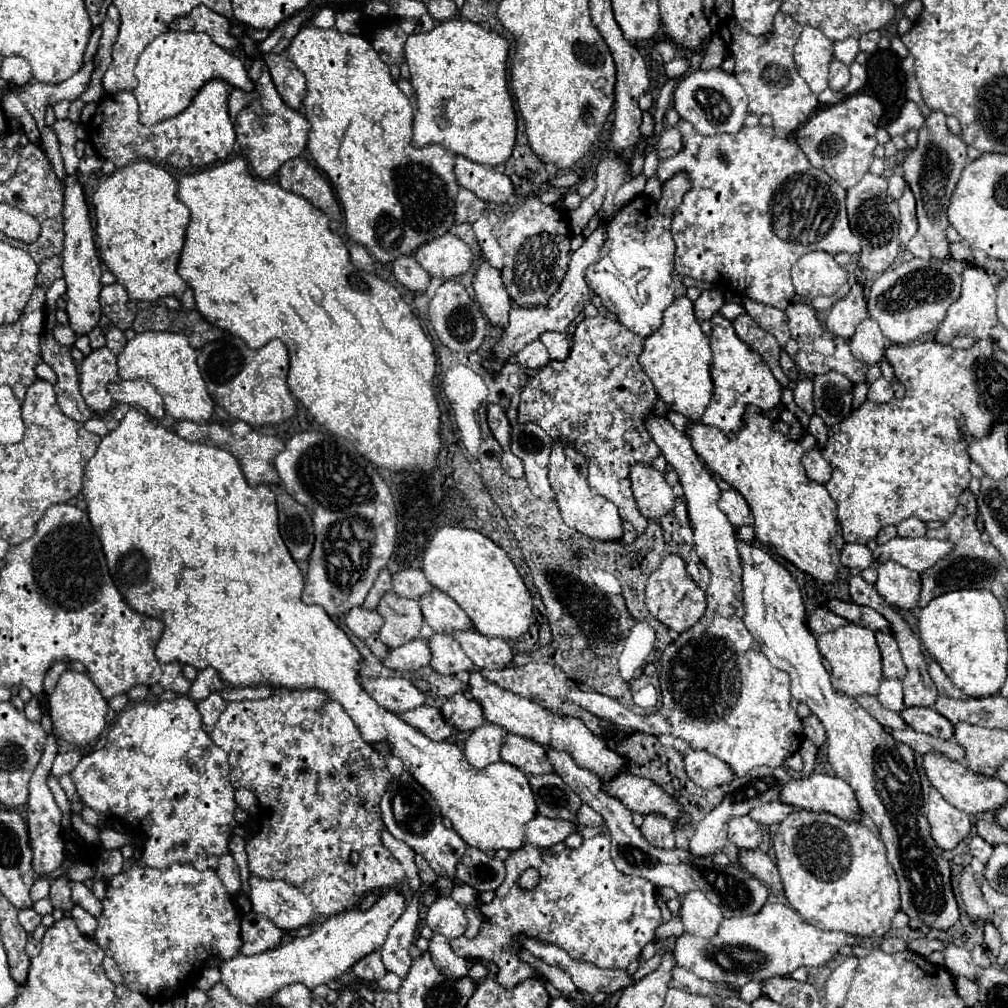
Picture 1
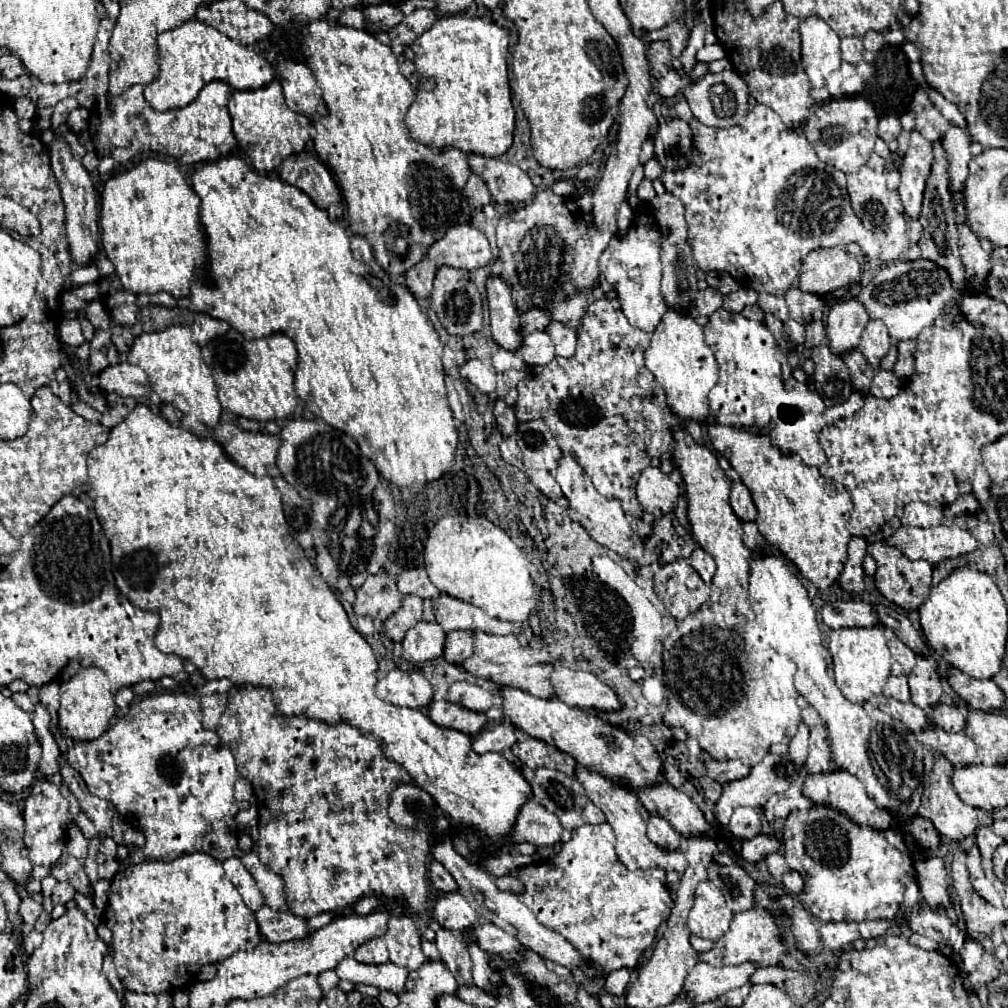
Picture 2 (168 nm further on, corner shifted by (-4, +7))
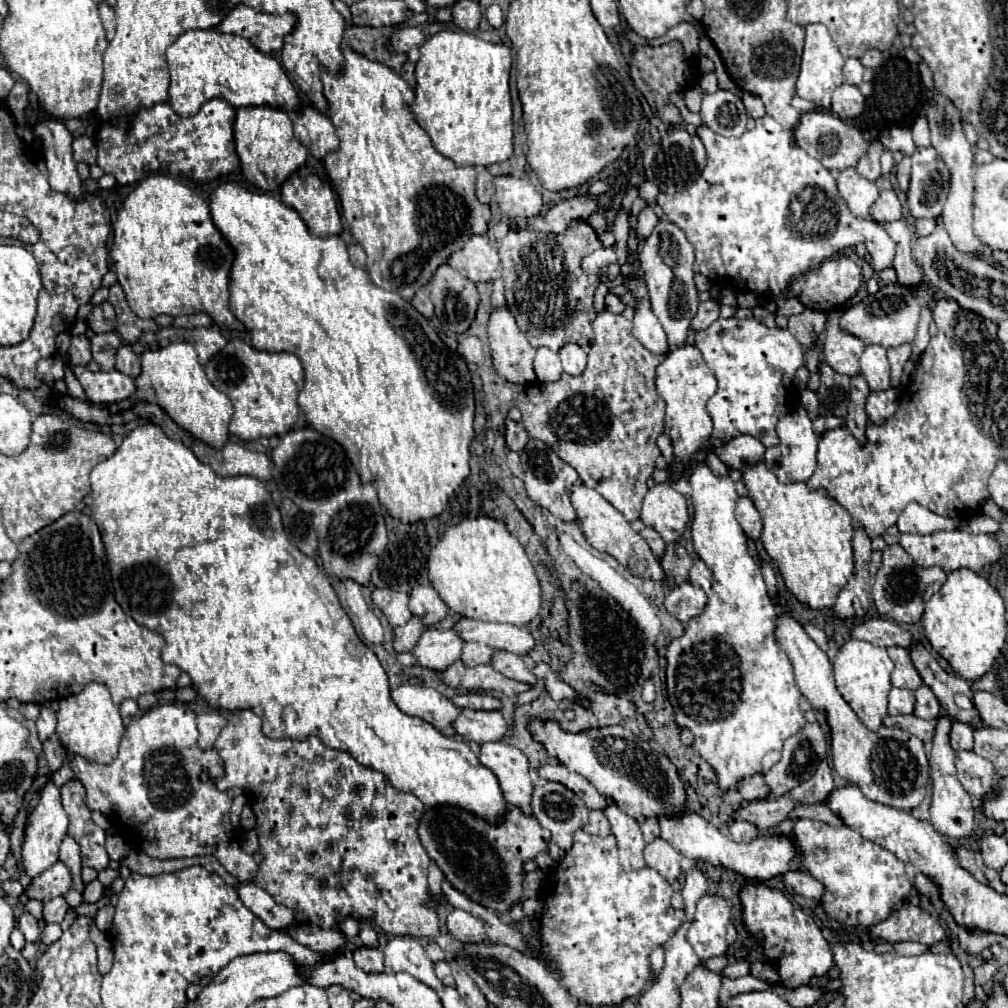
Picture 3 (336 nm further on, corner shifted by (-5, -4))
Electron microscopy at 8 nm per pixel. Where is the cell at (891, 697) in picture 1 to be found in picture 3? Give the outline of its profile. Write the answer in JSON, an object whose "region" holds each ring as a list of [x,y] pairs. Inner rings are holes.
{"region":[[[891,688],[889,692],[889,714],[897,716],[897,714],[911,714],[915,706],[915,698],[913,698],[913,690],[907,688]]]}

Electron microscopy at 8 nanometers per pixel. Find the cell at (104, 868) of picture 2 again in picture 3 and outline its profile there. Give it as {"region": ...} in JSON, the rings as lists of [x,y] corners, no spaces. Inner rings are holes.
{"region":[[[93,880],[93,882],[89,882],[87,888],[85,888],[83,902],[97,902],[101,896],[103,896],[103,884],[101,884],[99,880]]]}

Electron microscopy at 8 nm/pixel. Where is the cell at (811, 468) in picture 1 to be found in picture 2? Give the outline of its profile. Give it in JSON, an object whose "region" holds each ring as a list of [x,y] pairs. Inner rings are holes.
{"region":[[[778,419],[770,429],[770,441],[784,455],[798,455],[810,467],[822,467],[826,463],[826,455],[816,441],[816,433],[802,419]]]}

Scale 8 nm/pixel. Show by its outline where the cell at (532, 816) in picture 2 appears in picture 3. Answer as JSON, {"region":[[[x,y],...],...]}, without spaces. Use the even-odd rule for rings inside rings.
{"region":[[[435,806],[427,808],[427,814],[423,814],[419,838],[429,858],[437,862],[445,878],[457,890],[465,892],[471,900],[491,908],[493,912],[507,914],[523,894],[523,862],[535,858],[539,852],[547,852],[551,832],[543,828],[533,814],[523,814],[519,806],[511,806],[503,822],[497,826],[455,806]]]}

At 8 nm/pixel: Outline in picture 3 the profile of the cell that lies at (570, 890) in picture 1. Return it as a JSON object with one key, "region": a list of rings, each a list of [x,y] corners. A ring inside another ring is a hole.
{"region":[[[585,830],[573,834],[573,846],[561,860],[555,872],[555,882],[543,890],[543,912],[539,916],[541,938],[551,956],[559,962],[559,982],[573,1000],[589,1006],[617,1006],[623,998],[639,996],[647,988],[651,980],[651,950],[663,946],[675,926],[683,920],[683,910],[671,906],[671,896],[671,884],[657,870],[643,868],[637,872],[625,872],[619,866],[617,844],[611,834],[605,838],[587,834]]]}

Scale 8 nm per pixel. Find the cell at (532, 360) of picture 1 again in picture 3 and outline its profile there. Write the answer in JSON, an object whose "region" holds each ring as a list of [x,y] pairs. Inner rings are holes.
{"region":[[[537,348],[533,368],[535,368],[537,380],[541,380],[541,382],[555,382],[563,374],[561,360],[559,360],[557,352],[551,352],[549,348]]]}

